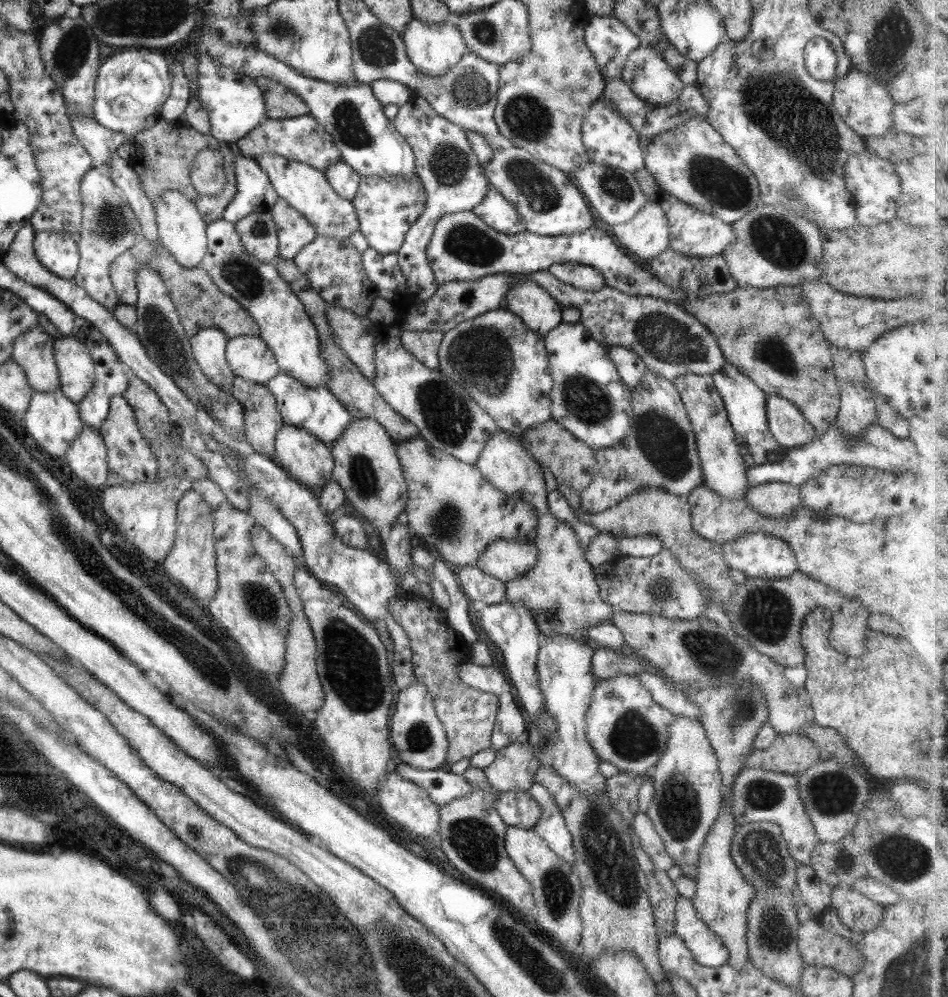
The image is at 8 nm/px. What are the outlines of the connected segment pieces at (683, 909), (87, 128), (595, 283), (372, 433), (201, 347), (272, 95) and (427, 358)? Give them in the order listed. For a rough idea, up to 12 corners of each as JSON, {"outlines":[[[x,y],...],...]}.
{"outlines":[[[674,893],[675,933],[705,967],[726,965],[728,949]],[[68,112],[92,168],[106,170],[126,142],[81,114]],[[554,264],[547,272],[561,282],[587,291],[606,282],[584,264]],[[354,419],[330,449],[332,480],[374,528],[394,526],[408,485],[396,442]],[[217,328],[190,337],[195,361],[212,384],[231,392],[229,338]],[[254,78],[270,119],[309,114],[309,106],[270,78]],[[401,330],[401,344],[426,368],[438,369],[445,333]]]}

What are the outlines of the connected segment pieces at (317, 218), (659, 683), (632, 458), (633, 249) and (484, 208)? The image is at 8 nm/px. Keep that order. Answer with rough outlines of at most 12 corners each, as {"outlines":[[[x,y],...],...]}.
{"outlines":[[[275,154],[254,160],[316,235],[359,230],[351,200],[306,163]],[[640,671],[642,686],[672,715],[696,718],[702,712],[682,687],[668,687],[656,673]],[[646,370],[630,432],[595,451],[581,506],[600,514],[641,488],[703,484],[673,382]],[[648,200],[610,233],[642,265],[670,248],[669,222]],[[489,184],[472,212],[507,236],[527,230],[517,208]]]}

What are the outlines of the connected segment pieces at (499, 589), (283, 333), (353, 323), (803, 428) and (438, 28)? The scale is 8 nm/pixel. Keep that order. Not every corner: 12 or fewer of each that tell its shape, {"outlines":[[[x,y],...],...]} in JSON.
{"outlines":[[[477,566],[456,570],[460,589],[480,605],[506,601],[505,582]],[[235,223],[207,225],[198,265],[252,316],[282,373],[326,387],[322,338]],[[326,303],[336,344],[374,384],[382,327]],[[767,395],[768,426],[781,448],[819,435],[789,400]],[[412,19],[401,36],[410,62],[444,76],[467,50],[454,19]]]}

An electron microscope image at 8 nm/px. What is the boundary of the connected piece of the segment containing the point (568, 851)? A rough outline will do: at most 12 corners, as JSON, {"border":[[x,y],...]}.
{"border":[[546,787],[529,792],[541,810],[531,829],[574,866],[573,838]]}

